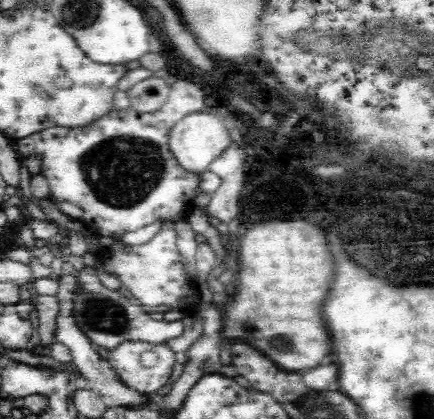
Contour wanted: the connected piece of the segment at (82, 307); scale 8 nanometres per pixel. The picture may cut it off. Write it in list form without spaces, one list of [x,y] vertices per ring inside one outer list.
[[[85,267],[83,271],[79,271],[79,279],[85,283],[85,289],[83,289],[85,297],[83,295],[77,297],[73,317],[77,321],[77,327],[87,335],[87,339],[95,347],[103,347],[103,349],[111,351],[117,345],[121,345],[123,341],[145,341],[151,345],[165,345],[169,339],[183,335],[185,325],[181,321],[171,321],[171,323],[155,321],[149,317],[149,313],[139,311],[127,299],[119,297],[117,291],[109,291],[107,287],[101,287],[103,283],[99,283],[101,279],[99,279],[95,267]]]

